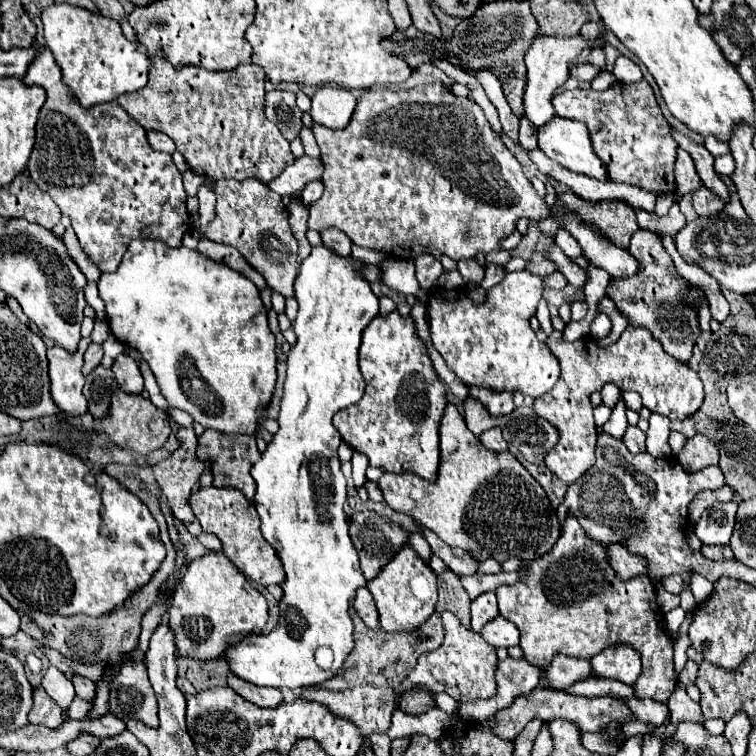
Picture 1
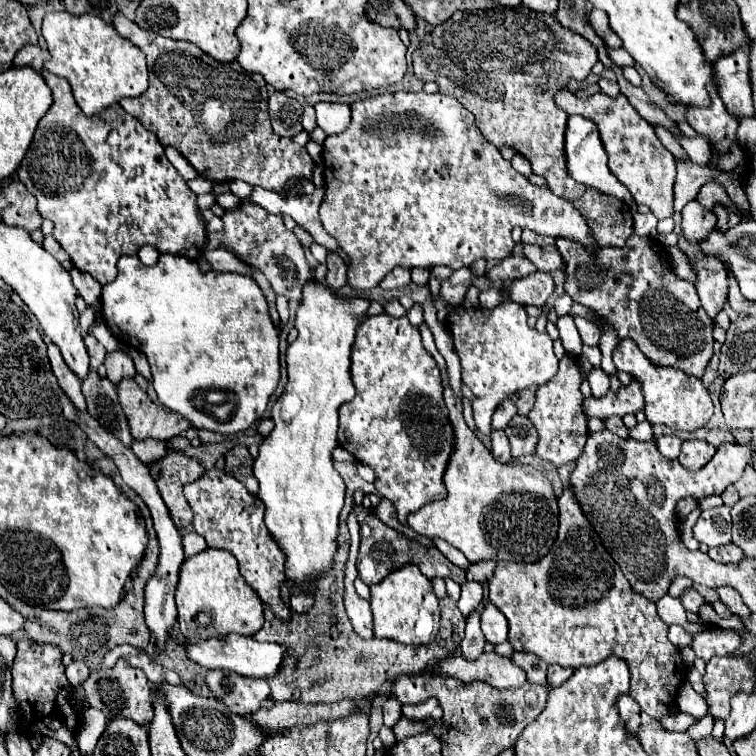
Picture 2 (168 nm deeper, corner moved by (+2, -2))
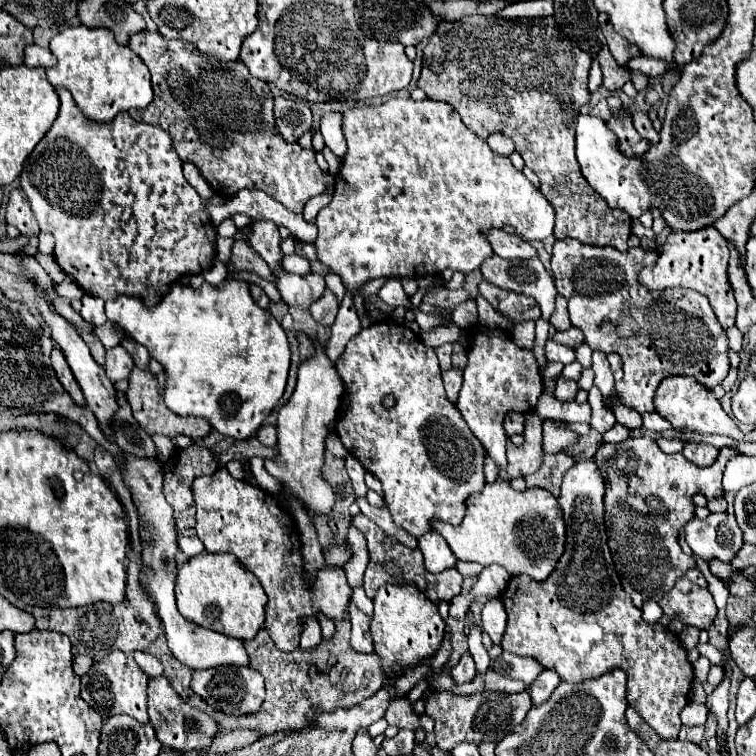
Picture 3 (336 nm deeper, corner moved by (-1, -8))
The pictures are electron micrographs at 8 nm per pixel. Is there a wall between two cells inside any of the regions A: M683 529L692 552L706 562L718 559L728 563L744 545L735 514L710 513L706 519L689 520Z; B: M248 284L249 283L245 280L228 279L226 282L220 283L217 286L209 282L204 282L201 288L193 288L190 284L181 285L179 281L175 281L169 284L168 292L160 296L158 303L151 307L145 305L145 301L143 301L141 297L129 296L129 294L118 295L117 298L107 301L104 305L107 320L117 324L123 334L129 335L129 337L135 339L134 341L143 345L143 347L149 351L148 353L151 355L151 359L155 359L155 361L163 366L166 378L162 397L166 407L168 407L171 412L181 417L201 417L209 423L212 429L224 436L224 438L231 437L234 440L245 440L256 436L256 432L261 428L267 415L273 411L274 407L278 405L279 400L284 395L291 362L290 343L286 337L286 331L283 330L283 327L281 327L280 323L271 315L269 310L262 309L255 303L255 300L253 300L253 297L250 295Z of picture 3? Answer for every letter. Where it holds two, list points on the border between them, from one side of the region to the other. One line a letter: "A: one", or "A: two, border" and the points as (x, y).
A: one
B: one

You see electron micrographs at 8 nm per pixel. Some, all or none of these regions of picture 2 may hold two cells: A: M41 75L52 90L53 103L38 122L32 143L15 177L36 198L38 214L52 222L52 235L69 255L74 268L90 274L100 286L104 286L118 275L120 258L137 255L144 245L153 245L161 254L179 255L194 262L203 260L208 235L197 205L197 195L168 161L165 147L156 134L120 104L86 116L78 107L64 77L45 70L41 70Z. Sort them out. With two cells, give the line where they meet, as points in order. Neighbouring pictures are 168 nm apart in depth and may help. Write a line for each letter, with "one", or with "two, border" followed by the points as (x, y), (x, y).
A: one

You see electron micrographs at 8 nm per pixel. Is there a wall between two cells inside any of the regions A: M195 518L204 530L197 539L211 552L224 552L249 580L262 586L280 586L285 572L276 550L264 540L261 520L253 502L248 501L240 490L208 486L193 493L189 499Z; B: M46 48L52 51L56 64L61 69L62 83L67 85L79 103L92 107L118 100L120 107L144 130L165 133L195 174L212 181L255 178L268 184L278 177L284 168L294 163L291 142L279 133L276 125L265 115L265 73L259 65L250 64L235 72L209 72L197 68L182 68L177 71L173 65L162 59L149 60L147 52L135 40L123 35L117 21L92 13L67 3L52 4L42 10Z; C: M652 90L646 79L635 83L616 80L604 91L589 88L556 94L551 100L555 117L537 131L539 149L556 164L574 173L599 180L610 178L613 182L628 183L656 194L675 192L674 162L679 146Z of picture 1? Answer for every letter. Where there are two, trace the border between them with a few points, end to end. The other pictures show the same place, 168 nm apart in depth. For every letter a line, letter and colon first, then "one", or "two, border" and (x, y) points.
A: two, border (203, 532), (212, 533), (220, 541), (223, 551)
B: two, border (149, 60), (147, 80), (143, 85), (136, 90), (124, 92), (117, 99)
C: two, border (555, 116), (580, 120), (585, 125), (592, 150), (604, 164), (608, 177)

